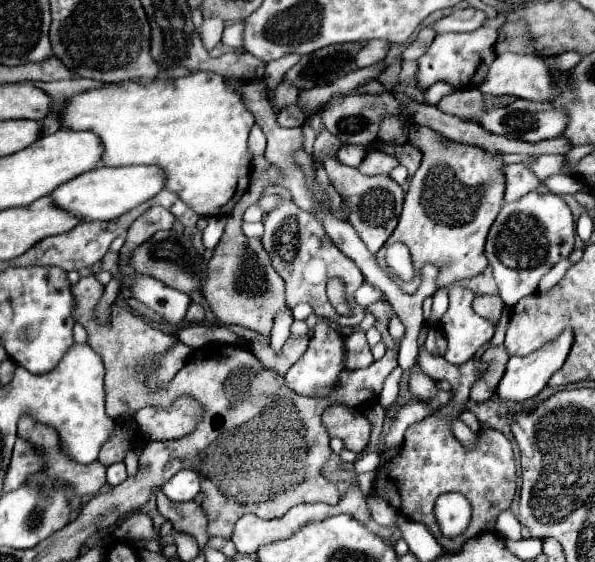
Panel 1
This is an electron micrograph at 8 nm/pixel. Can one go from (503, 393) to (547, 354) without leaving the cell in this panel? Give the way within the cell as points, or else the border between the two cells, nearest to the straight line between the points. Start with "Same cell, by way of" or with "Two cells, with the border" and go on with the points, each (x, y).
Same cell, by way of (522, 381)

